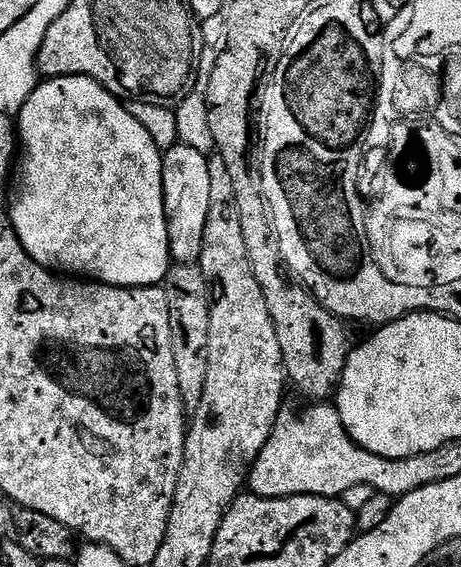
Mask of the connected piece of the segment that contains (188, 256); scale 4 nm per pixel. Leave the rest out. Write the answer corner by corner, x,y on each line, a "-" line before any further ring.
177,143
163,153
162,186
168,219
168,255
177,264
194,264
202,254
206,214
210,214
210,166
205,153

